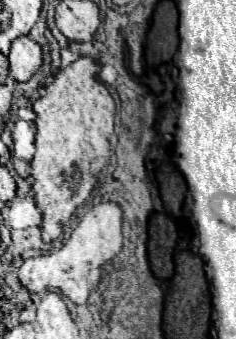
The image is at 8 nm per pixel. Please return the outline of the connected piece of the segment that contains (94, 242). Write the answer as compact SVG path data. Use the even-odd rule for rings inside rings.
M101 202L93 206L77 224L71 238L63 244L63 248L23 262L23 266L19 268L21 286L29 294L41 294L47 288L49 290L59 288L61 294L67 296L73 304L85 304L89 298L89 284L87 284L89 270L99 268L107 260L107 254L117 254L121 250L123 244L121 216L123 216L121 208L115 202Z

